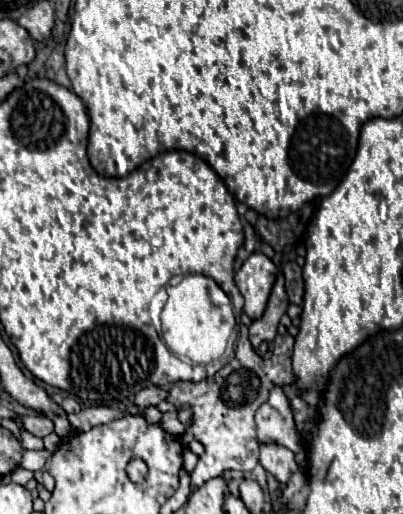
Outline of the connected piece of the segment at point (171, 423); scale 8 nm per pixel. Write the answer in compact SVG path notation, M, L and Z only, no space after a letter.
M168 411L168 413L164 413L162 415L162 419L160 419L160 425L162 425L162 429L166 431L166 433L170 433L170 435L184 435L184 431L186 431L186 427L188 425L182 425L180 421L178 421L178 417L176 417L176 411Z

